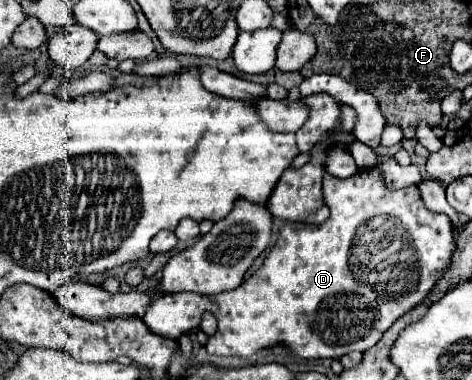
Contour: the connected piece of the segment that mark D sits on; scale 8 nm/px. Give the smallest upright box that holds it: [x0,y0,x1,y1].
[144,169,456,359]

